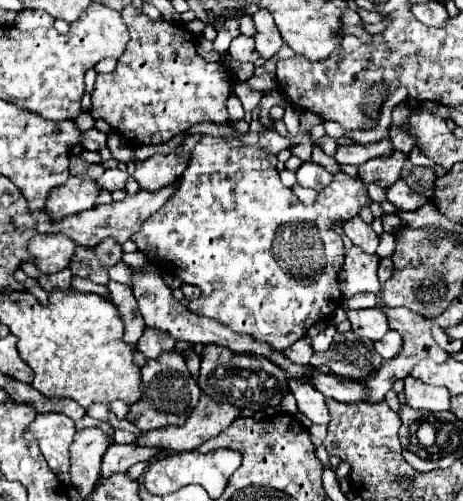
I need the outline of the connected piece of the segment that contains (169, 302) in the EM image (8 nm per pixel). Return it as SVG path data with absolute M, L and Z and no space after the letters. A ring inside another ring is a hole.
M137 267L137 269L133 269L133 271L137 271L137 275L133 275L133 287L131 287L131 289L133 289L135 299L139 301L139 309L141 309L141 315L143 315L143 319L145 319L147 327L161 329L163 333L167 333L167 335L169 335L169 337L173 337L175 341L191 341L191 343L203 343L203 345L217 343L217 345L221 345L221 347L229 347L231 351L237 351L237 353L251 353L251 355L261 355L261 357L273 359L273 363L277 363L279 367L285 367L285 377L287 377L287 379L297 379L297 375L305 375L305 365L297 365L297 363L289 361L289 359L287 359L283 353L279 353L279 351L269 351L269 347L265 347L265 343L257 343L257 341L253 339L253 335L235 333L235 331L231 331L227 325L223 325L223 323L219 323L219 321L215 321L215 319L201 317L201 315L197 315L197 313L189 311L185 305L181 305L181 303L173 297L173 293L171 293L171 289L165 285L165 281L163 281L161 273L159 273L159 271L155 271L153 267L149 267L149 271L139 271L139 267Z

